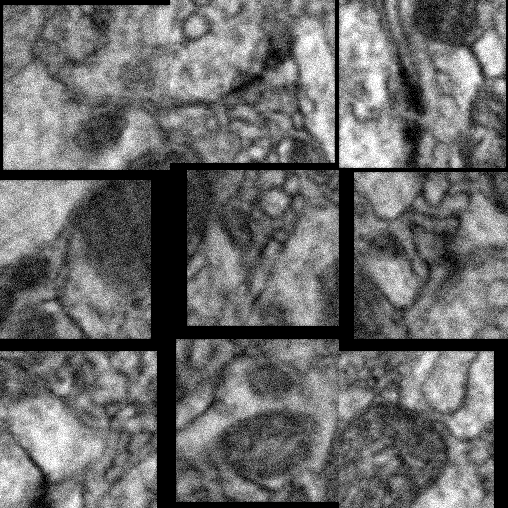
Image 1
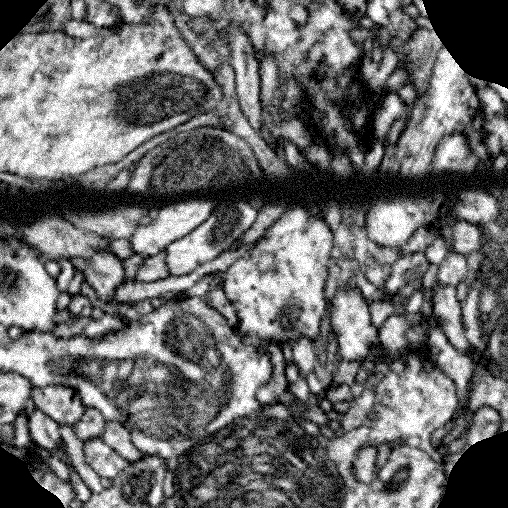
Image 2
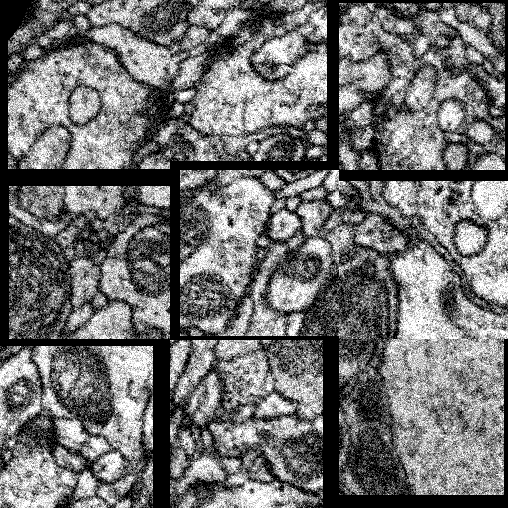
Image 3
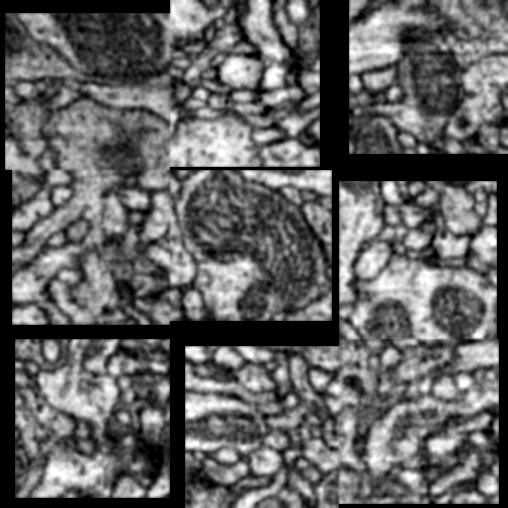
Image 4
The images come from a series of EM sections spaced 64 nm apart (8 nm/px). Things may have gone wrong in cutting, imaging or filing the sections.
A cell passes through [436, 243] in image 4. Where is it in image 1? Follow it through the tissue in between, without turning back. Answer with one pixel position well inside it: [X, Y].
[199, 291]

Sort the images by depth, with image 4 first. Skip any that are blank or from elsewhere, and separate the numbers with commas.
4, 2, 1, 3

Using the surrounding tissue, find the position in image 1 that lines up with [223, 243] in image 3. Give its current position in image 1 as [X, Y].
[304, 267]

